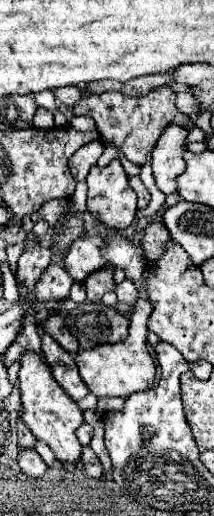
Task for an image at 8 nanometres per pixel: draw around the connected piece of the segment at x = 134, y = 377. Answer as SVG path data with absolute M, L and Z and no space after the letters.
M139 290L135 302L135 316L131 316L129 324L129 338L119 344L103 344L91 350L79 350L75 354L75 362L79 366L79 374L95 396L121 396L127 398L131 394L149 390L155 380L155 362L147 348L147 318L151 312L151 302L147 302L147 294Z

